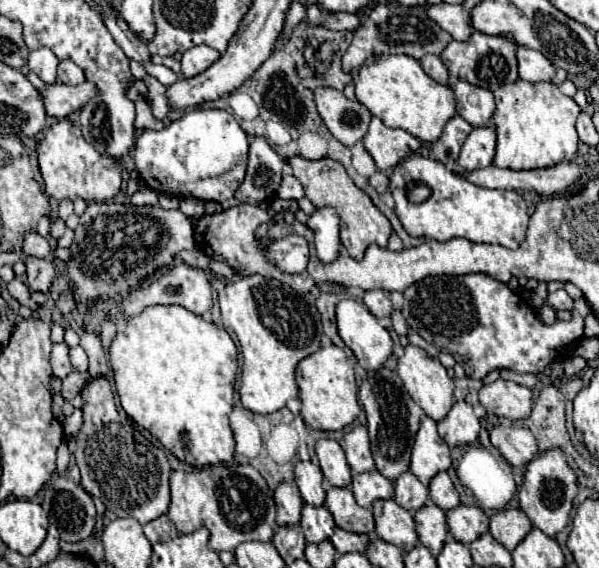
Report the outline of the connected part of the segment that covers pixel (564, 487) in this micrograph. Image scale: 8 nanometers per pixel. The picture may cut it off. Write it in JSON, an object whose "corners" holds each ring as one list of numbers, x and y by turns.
{"corners":[[548,450,540,456,536,456,528,466,524,474,524,484,520,486,520,508,528,514,530,522,540,528,544,534,554,538,560,530,566,528,570,520,570,510,572,510,572,500,578,492,576,484,576,474,568,466,566,456,562,450]]}

